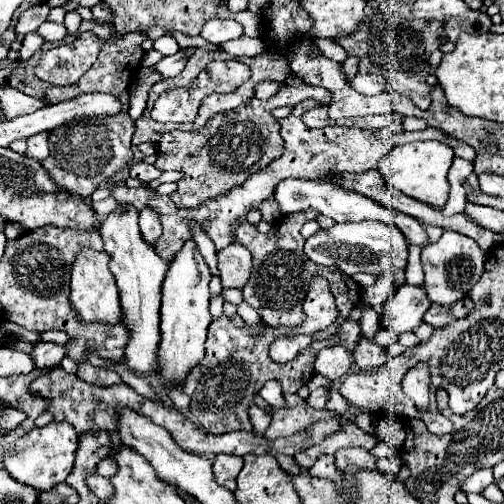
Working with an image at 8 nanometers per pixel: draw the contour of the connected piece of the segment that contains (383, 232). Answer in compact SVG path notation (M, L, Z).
M345 222L345 224L335 224L327 230L319 230L315 236L307 238L305 242L305 254L309 260L321 266L339 266L345 274L357 274L357 272L367 272L373 276L383 276L391 274L395 286L405 284L405 268L407 268L407 258L409 258L409 242L405 236L381 222Z

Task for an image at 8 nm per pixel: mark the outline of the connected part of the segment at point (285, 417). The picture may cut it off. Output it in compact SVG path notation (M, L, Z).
M283 394L283 396L285 396L285 406L273 408L273 418L265 432L271 440L277 436L289 436L293 432L299 432L301 428L307 428L311 422L329 416L329 410L317 412L309 408L309 404L297 394Z

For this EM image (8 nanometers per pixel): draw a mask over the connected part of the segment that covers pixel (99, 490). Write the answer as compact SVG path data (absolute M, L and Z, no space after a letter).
M91 474L91 476L87 476L85 484L87 484L87 486L91 488L91 492L93 492L93 494L97 494L101 500L105 500L105 498L109 498L109 496L111 496L111 492L109 492L109 480L107 480L107 478L103 478L103 476Z

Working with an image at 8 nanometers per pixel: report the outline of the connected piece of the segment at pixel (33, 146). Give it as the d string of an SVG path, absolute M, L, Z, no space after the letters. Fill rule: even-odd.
M49 132L35 134L27 140L27 154L37 160L45 160L49 156Z

